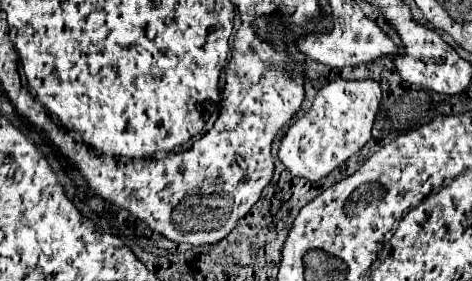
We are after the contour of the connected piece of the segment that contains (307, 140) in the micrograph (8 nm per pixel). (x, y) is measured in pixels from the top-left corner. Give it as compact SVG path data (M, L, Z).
M336 79L324 85L318 91L310 111L288 127L278 151L280 161L288 167L288 171L294 177L304 177L310 181L326 177L350 155L360 151L362 145L370 139L380 99L382 89L374 79L360 79L360 81Z

